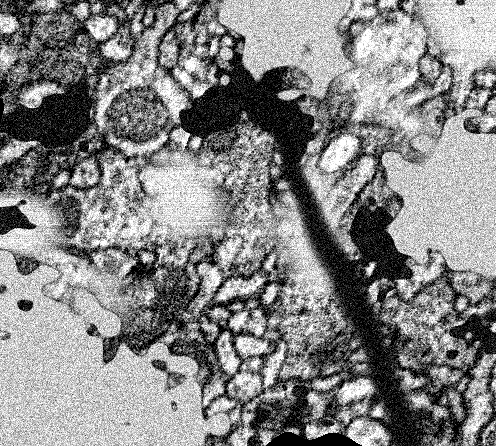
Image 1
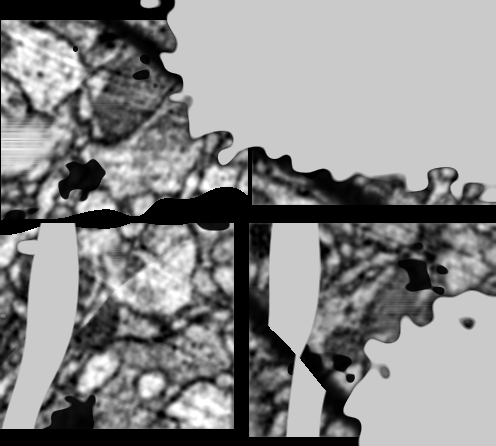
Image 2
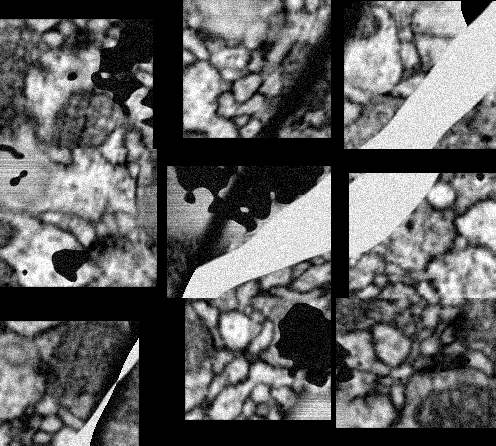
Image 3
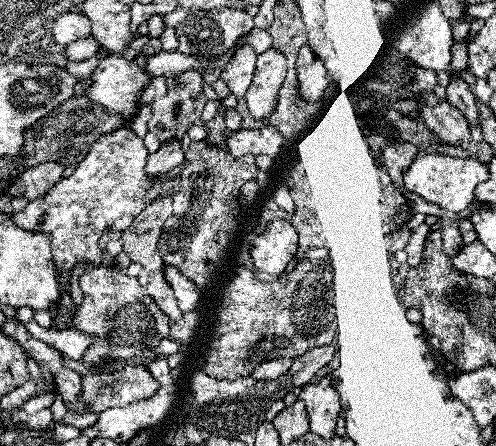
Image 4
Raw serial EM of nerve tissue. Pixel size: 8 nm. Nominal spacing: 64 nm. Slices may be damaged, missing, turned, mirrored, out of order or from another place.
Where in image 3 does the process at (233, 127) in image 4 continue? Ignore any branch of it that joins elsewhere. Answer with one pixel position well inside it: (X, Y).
(246, 88)

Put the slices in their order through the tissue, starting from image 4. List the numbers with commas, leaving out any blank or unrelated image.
4, 1, 2, 3

